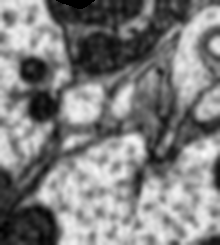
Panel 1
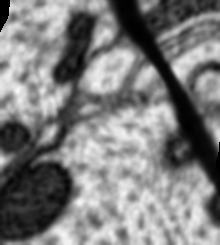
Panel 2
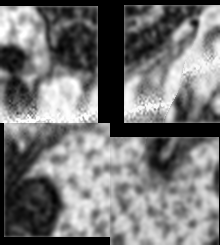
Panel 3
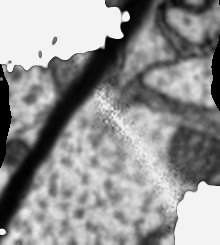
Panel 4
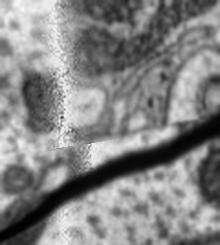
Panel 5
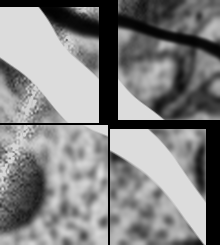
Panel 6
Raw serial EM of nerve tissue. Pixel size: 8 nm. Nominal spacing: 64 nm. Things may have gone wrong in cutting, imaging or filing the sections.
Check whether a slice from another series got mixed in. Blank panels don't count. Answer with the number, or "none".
none

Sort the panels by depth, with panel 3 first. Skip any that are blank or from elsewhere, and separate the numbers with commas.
3, 1, 2, 5, 6, 4

